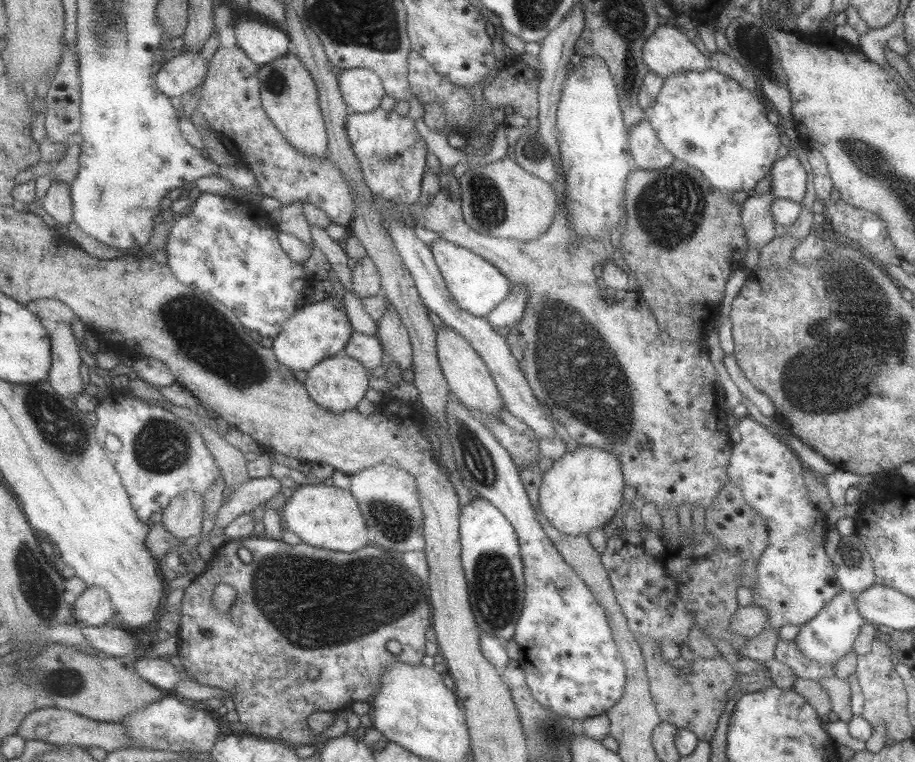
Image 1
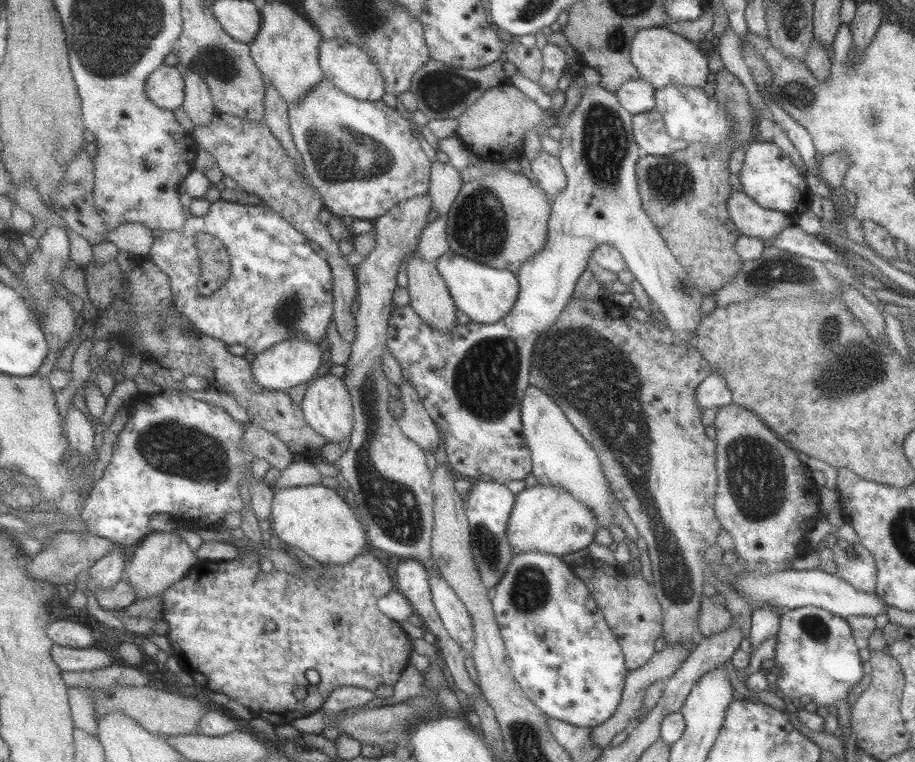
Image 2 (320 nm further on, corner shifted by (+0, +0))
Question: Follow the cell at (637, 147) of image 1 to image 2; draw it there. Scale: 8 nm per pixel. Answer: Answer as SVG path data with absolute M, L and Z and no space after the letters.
M655 110L632 116L632 135L638 148L643 148L651 156L667 156L690 146L684 140L669 136L661 116Z

